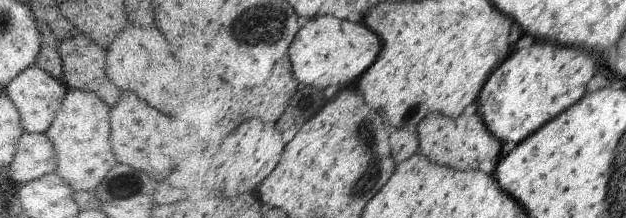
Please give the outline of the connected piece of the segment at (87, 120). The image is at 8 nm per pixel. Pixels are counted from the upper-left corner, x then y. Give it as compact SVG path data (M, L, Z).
M69 89L61 111L44 133L55 148L55 173L74 191L95 191L118 162L110 142L110 107L96 93Z

